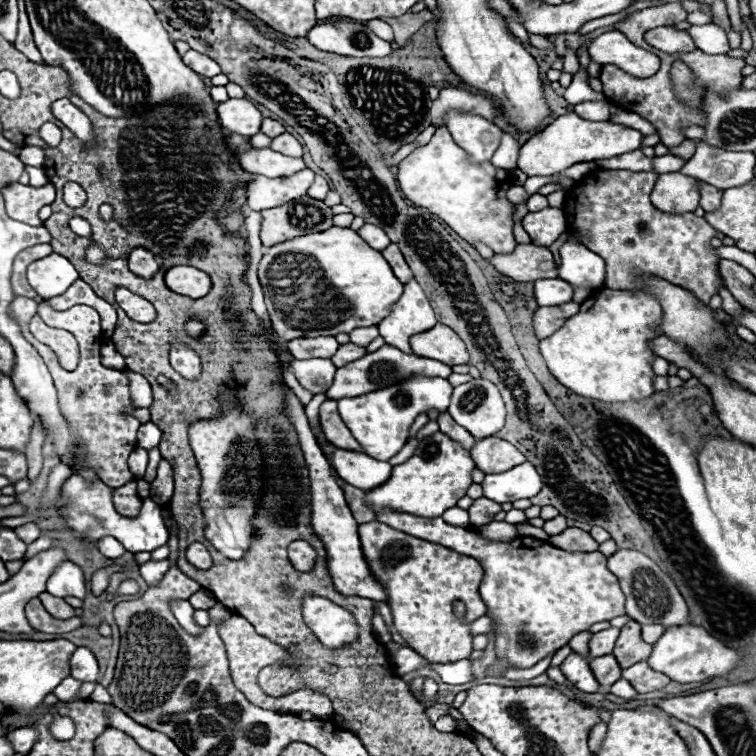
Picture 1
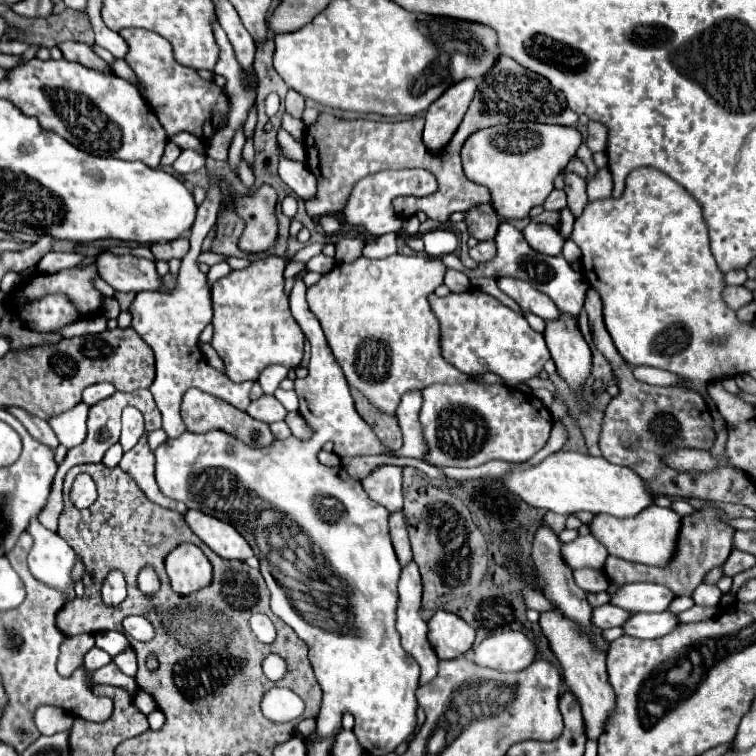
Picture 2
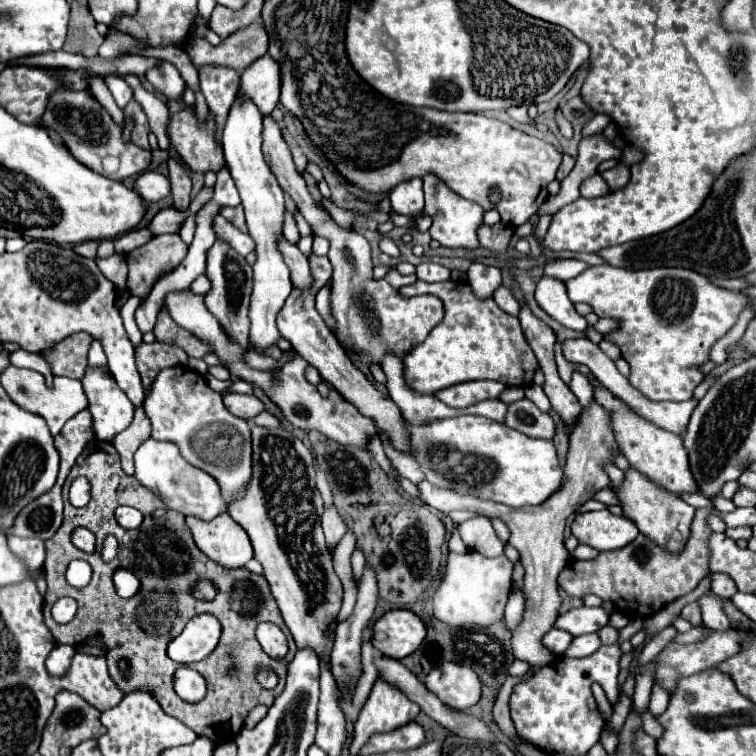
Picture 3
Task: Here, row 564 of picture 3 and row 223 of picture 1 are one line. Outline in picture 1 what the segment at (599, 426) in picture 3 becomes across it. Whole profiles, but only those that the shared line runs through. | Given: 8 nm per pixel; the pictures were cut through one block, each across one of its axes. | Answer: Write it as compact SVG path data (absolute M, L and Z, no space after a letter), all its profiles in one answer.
M544 208L538 212L528 212L522 226L530 234L532 244L548 248L562 232L566 232L566 218L560 208Z

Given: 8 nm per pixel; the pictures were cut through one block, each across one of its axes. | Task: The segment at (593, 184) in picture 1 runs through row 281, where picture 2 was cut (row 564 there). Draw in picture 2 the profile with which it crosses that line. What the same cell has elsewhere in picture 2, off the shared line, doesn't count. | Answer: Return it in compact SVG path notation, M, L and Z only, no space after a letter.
M706 500L706 504L702 508L694 508L692 514L682 516L682 526L680 526L680 534L676 540L674 558L668 562L668 566L660 568L660 566L632 564L622 558L608 556L604 574L608 576L608 580L612 584L618 584L618 586L624 586L630 582L656 582L656 584L670 588L676 596L692 596L696 586L702 582L704 574L716 566L722 566L722 562L726 562L726 558L730 556L732 536L736 530L724 522L722 514L724 514L722 508L718 508L714 502Z

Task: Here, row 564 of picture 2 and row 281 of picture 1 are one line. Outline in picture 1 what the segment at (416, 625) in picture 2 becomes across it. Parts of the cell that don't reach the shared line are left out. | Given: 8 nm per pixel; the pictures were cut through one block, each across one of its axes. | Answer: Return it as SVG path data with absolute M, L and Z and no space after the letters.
M412 278L404 284L404 294L392 306L390 314L378 324L378 330L380 330L380 336L386 340L386 344L396 346L402 352L410 354L412 350L410 350L408 338L424 330L430 330L434 324L436 324L434 310L424 290Z

